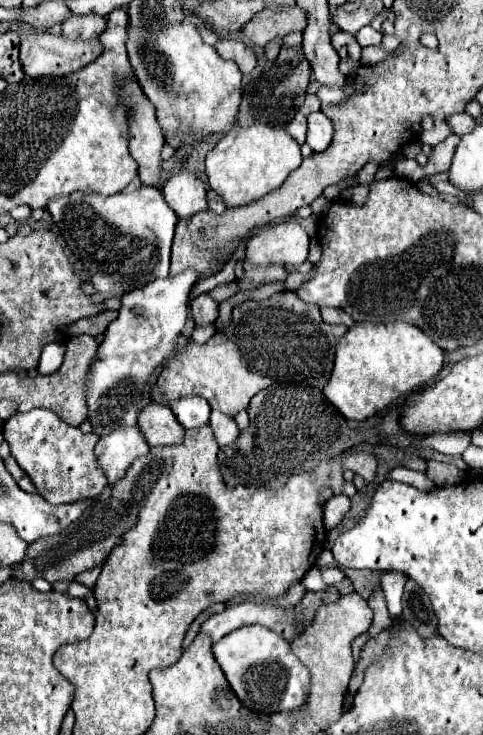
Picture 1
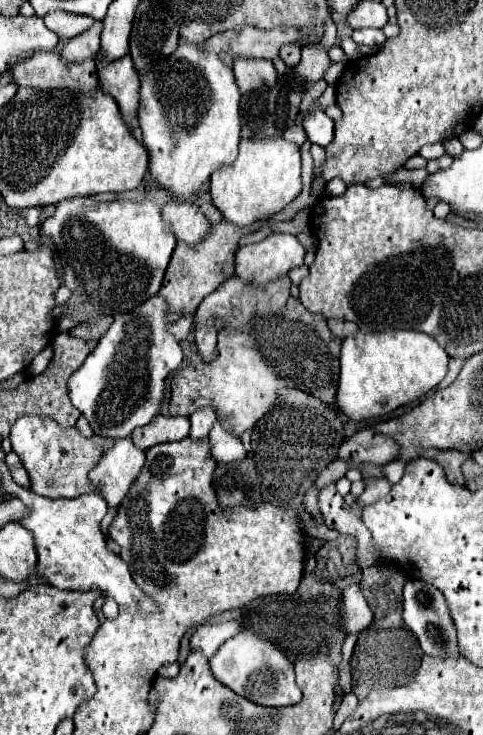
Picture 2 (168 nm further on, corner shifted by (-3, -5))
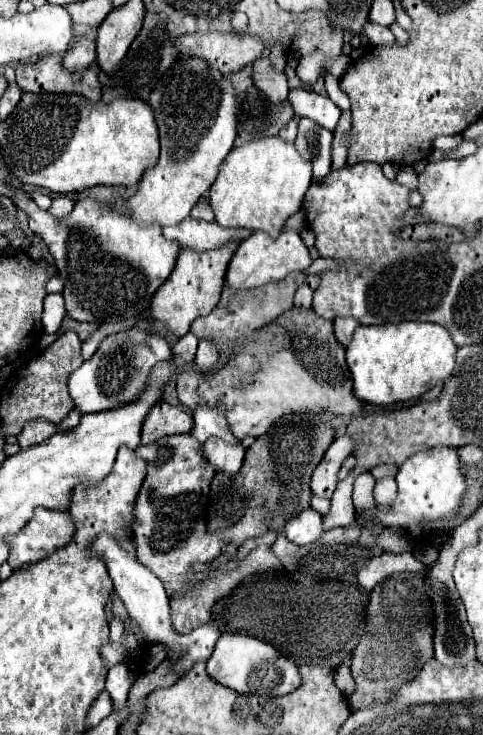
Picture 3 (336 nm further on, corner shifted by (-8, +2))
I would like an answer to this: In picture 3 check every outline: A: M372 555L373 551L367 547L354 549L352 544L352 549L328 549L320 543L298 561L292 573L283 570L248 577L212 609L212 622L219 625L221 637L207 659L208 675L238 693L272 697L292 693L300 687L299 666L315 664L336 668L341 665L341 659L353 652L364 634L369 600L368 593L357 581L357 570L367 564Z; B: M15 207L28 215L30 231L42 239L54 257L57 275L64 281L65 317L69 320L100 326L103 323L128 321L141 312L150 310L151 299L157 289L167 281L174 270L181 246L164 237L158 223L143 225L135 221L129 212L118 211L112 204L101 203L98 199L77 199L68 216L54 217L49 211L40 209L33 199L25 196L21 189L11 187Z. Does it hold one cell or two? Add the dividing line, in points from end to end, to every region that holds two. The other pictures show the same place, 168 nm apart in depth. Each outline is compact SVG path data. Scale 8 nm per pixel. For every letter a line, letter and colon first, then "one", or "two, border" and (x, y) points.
A: two, border (221, 632), (233, 631), (255, 635), (267, 641), (298, 666)
B: one

